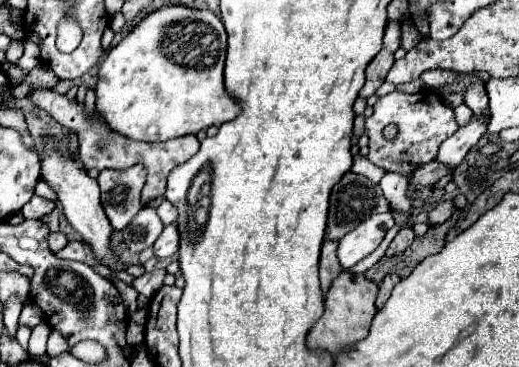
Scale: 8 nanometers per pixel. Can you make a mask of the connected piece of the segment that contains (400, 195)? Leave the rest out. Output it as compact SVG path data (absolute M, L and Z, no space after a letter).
M385 173L385 177L379 181L379 187L385 193L385 199L389 201L391 209L397 209L399 213L409 213L411 201L407 199L407 177L401 173Z

